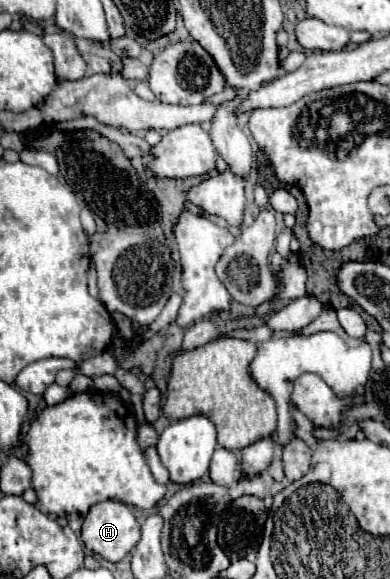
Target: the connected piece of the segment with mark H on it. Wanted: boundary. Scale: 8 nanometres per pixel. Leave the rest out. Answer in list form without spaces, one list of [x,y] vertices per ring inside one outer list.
[[[107,500],[107,502],[95,504],[89,510],[89,514],[83,522],[83,532],[81,532],[81,540],[83,540],[85,548],[91,550],[93,554],[99,554],[101,558],[105,558],[109,562],[123,560],[123,556],[129,554],[137,546],[139,538],[141,538],[141,530],[137,526],[137,520],[135,520],[131,508],[117,500]]]

